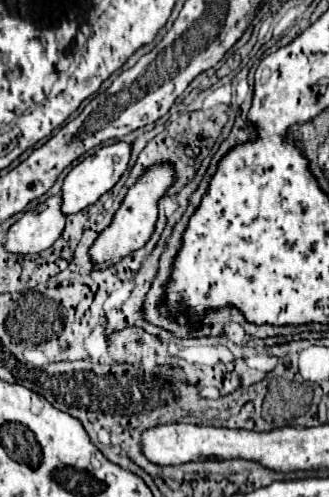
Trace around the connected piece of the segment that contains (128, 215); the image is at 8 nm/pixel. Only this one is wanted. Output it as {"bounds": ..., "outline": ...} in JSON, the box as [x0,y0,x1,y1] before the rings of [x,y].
{"bounds":[91,165,173,267],"outline":[[[157,165],[151,167],[127,193],[125,201],[121,203],[121,209],[115,213],[111,225],[99,235],[99,239],[95,241],[95,245],[91,247],[91,259],[95,263],[95,267],[107,267],[123,257],[127,257],[129,253],[133,253],[135,249],[143,247],[145,241],[151,237],[155,221],[157,221],[157,199],[165,193],[165,189],[173,183],[173,171],[169,165]]]}

